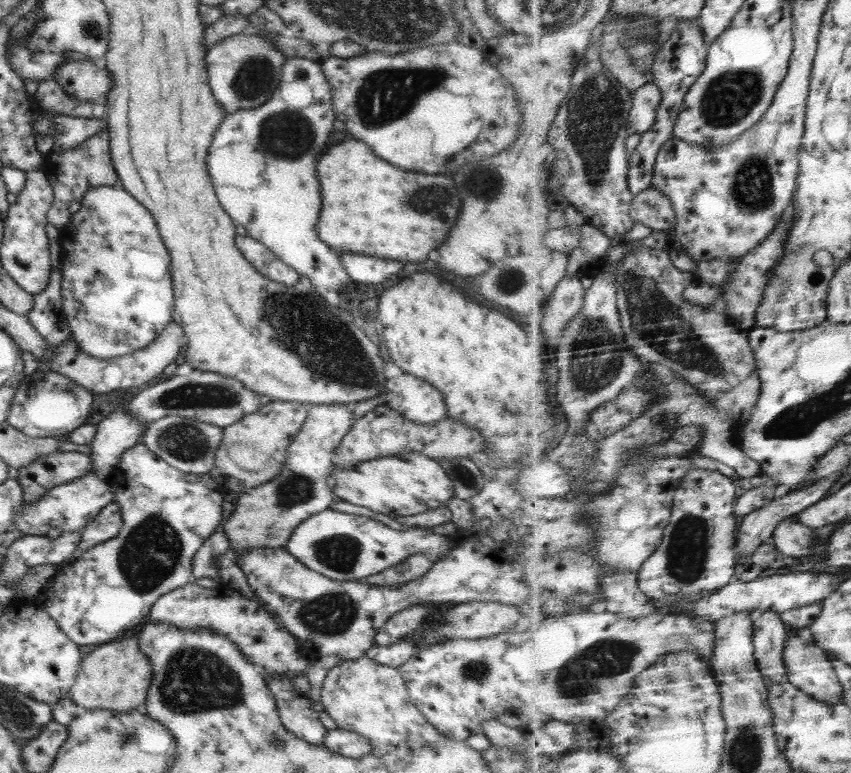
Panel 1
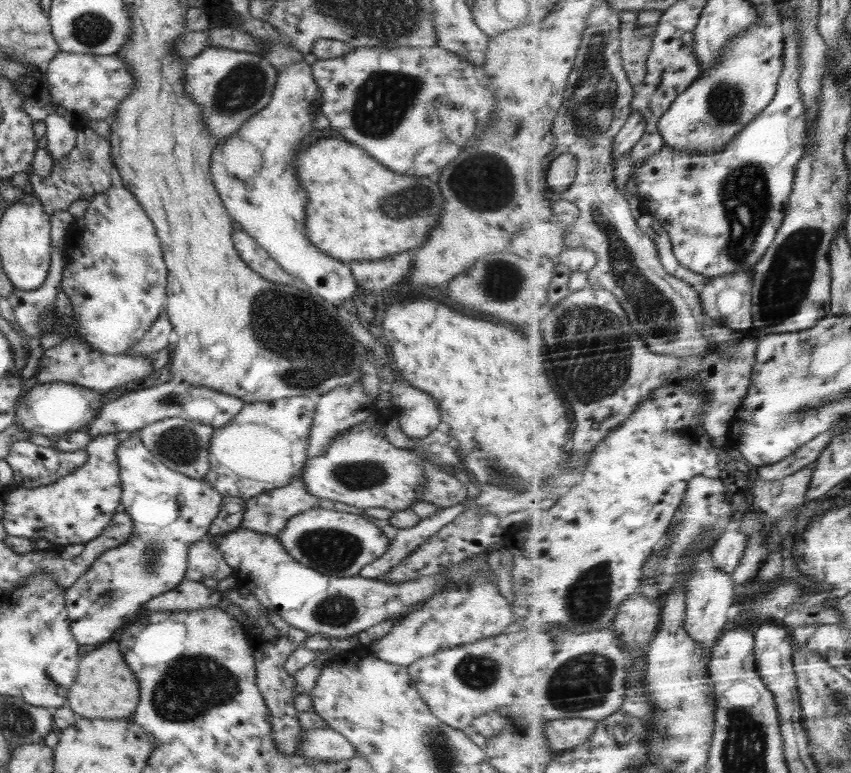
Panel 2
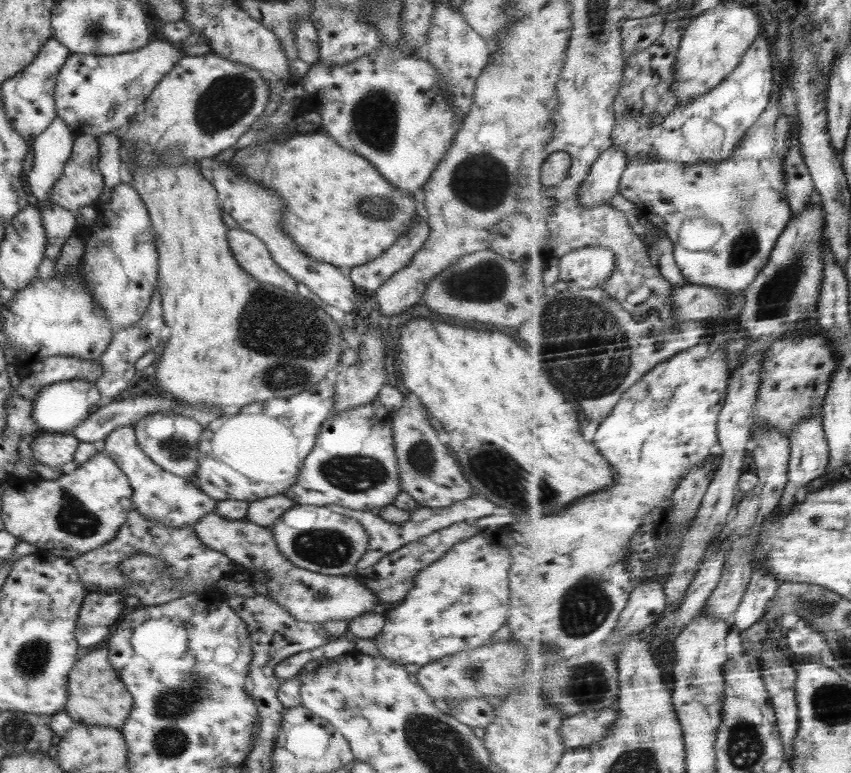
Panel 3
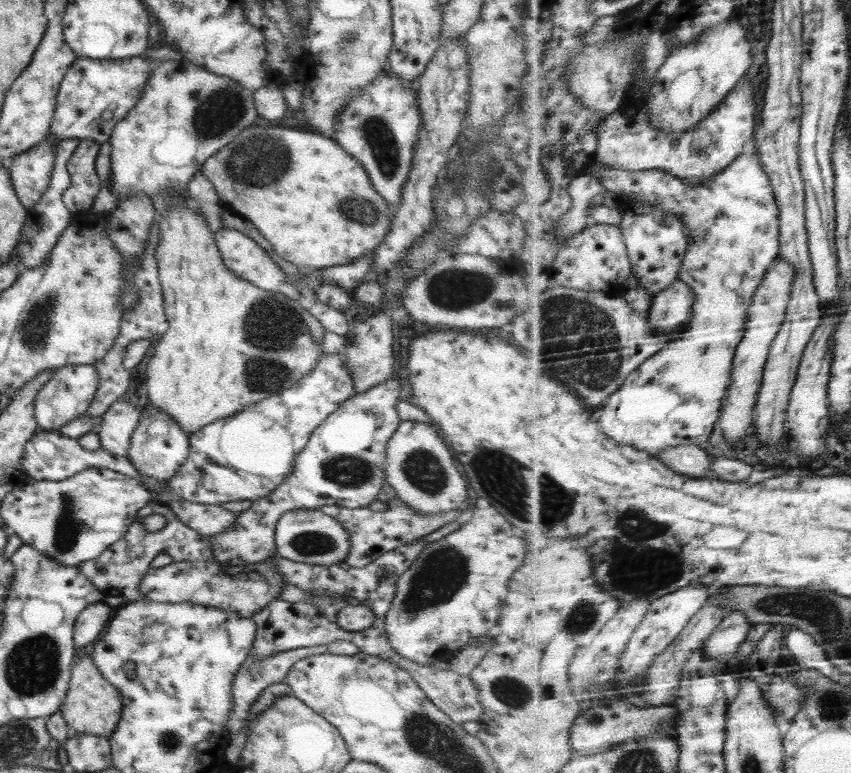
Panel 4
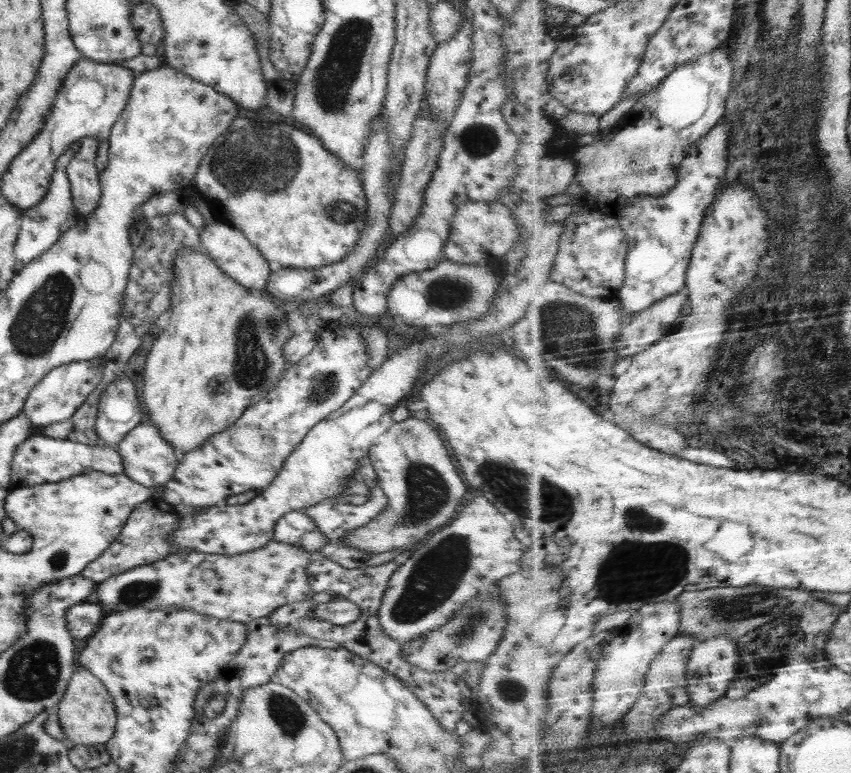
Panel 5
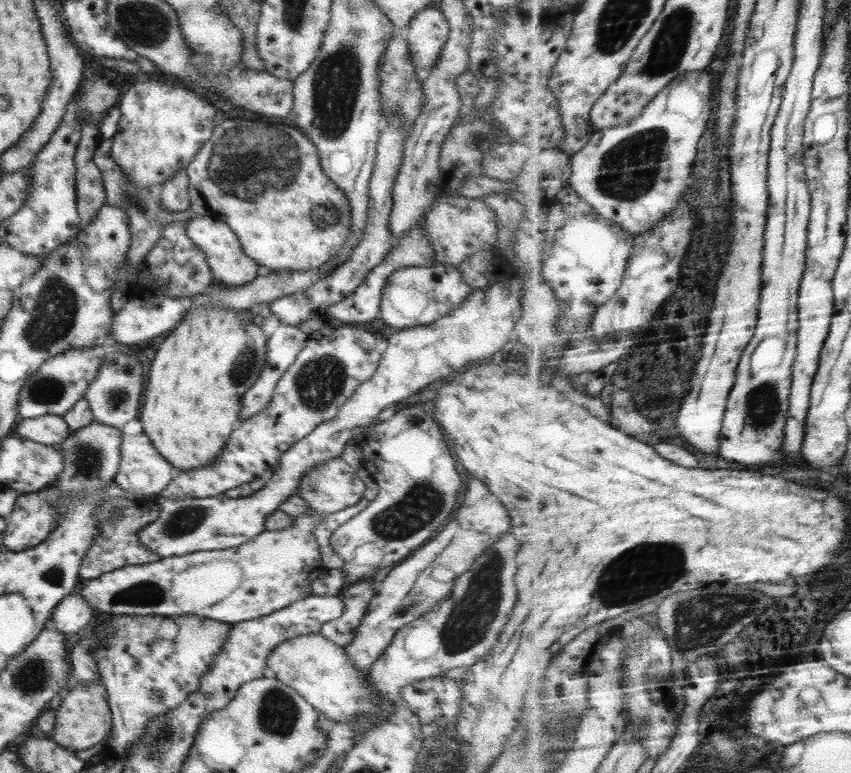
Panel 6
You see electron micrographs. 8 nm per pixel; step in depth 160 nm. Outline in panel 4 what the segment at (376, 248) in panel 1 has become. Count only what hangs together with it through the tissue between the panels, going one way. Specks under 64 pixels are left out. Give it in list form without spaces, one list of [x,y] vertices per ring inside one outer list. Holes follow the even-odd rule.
[[[260,122],[262,126],[250,126],[244,128],[238,136],[234,136],[232,141],[225,144],[218,152],[209,156],[204,164],[200,167],[202,174],[212,182],[216,189],[216,195],[220,199],[220,203],[224,209],[230,210],[240,215],[246,220],[250,220],[258,229],[258,232],[270,242],[273,250],[278,256],[292,262],[297,267],[312,267],[314,270],[335,267],[338,265],[350,264],[352,261],[359,259],[362,255],[368,253],[373,254],[373,250],[384,240],[388,234],[391,223],[391,216],[394,208],[390,207],[376,189],[372,186],[369,176],[366,174],[364,167],[359,160],[352,158],[335,140],[328,139],[315,131],[292,130],[292,128],[282,128],[282,126],[266,126],[264,122]]]

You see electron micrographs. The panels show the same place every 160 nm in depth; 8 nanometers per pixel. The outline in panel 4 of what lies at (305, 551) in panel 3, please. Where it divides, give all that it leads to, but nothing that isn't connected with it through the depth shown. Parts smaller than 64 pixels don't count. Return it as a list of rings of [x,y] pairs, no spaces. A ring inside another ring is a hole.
[[[296,509],[284,512],[275,526],[274,544],[278,557],[324,568],[346,562],[352,548],[349,532],[321,509]]]

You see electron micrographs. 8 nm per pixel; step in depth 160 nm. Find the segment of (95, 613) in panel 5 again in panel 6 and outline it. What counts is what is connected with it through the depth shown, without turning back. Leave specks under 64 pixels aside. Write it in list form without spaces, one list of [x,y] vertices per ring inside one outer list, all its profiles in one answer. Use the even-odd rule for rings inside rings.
[[[77,593],[65,596],[56,606],[49,626],[58,632],[71,633],[82,630],[94,618],[94,609]]]

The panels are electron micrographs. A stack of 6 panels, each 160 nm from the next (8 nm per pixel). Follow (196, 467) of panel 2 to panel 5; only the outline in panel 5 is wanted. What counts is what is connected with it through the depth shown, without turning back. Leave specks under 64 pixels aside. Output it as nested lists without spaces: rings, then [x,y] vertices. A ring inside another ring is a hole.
[[[148,422],[137,424],[128,434],[124,435],[120,442],[111,444],[109,447],[117,450],[122,457],[123,473],[151,490],[155,486],[163,486],[172,478],[180,460],[179,453],[175,452],[171,444],[161,436],[159,428]]]

